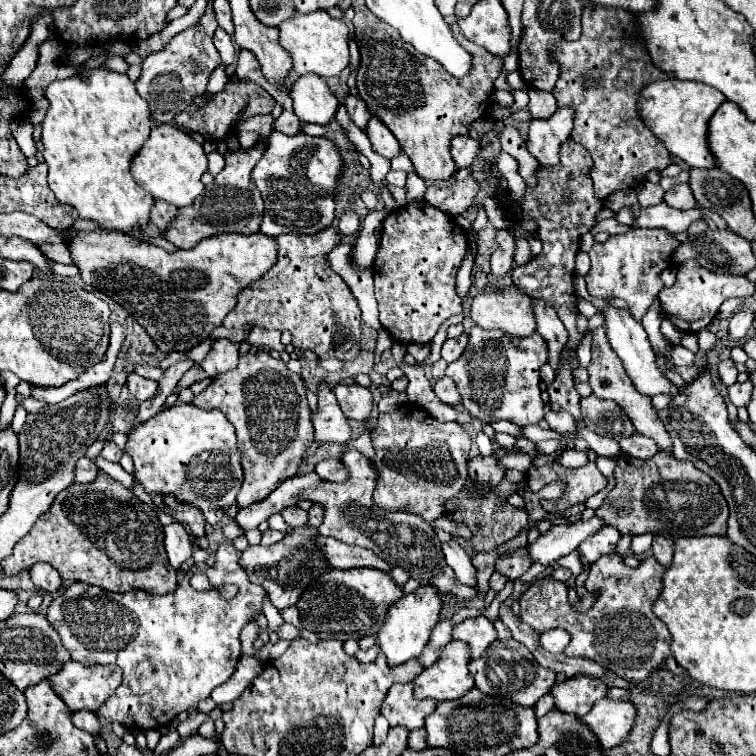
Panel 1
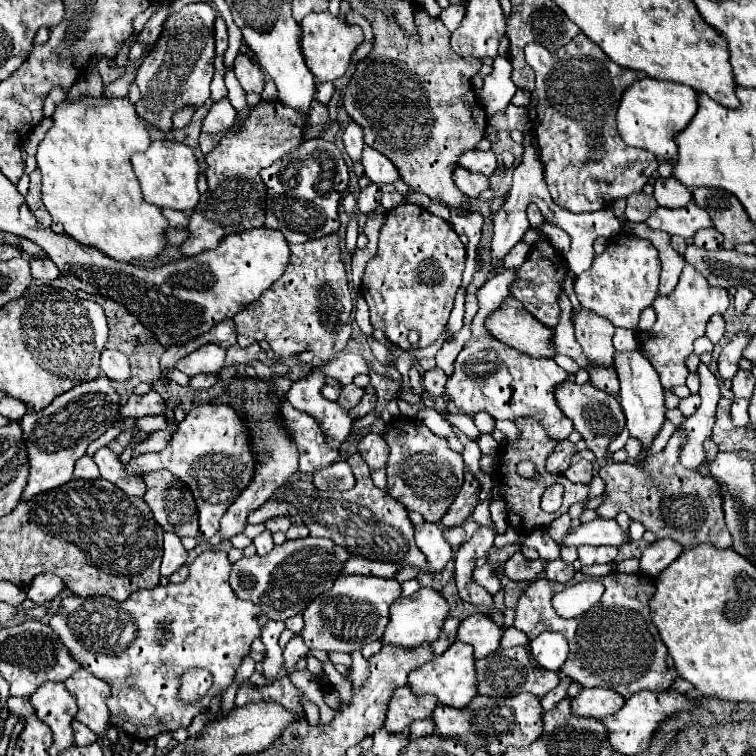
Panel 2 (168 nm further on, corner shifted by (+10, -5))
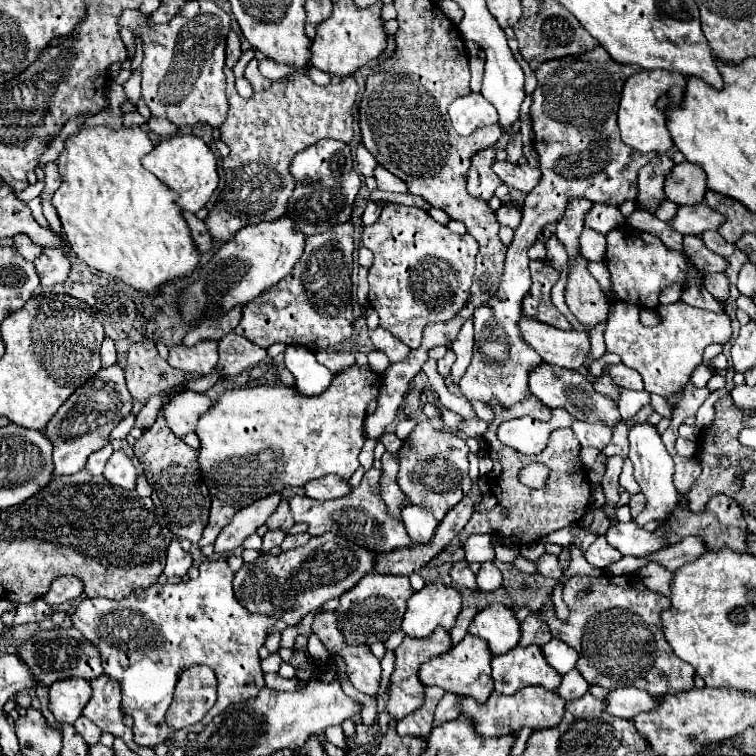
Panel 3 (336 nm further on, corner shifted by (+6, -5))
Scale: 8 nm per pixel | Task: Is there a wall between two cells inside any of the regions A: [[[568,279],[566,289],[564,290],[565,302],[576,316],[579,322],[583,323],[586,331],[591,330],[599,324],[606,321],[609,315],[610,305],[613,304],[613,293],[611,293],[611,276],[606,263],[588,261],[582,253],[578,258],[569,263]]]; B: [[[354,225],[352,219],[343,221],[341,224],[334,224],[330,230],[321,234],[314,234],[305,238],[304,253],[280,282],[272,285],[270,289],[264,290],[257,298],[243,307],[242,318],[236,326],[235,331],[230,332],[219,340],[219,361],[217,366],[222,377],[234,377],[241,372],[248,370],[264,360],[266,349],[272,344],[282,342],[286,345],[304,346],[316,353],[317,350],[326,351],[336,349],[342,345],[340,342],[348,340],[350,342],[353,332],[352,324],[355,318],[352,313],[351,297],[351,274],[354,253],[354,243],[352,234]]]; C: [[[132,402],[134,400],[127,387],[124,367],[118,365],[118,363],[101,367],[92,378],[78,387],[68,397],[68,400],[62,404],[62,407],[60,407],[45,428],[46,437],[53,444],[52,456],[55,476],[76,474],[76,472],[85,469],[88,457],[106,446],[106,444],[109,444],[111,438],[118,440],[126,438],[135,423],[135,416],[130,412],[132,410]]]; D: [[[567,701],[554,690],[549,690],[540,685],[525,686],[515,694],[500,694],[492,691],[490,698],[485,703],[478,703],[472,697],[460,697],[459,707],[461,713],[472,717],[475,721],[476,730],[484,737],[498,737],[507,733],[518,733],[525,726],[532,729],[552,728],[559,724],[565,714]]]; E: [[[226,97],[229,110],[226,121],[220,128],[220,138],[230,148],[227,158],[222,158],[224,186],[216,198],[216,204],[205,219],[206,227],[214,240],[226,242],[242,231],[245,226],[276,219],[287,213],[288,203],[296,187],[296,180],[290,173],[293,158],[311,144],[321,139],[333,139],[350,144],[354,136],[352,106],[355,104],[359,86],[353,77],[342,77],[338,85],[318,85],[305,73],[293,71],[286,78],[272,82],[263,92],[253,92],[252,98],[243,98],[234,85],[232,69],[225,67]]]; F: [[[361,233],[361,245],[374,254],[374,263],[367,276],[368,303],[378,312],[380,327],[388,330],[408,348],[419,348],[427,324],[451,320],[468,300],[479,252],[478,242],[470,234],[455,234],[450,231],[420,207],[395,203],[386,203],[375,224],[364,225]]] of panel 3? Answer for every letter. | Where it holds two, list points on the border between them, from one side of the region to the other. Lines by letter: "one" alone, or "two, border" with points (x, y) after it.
A: two, border (589, 261), (587, 269), (610, 304)
B: two, border (234, 331), (250, 340), (265, 349)
C: two, border (130, 413), (109, 433), (111, 437)
D: one
E: one
F: one

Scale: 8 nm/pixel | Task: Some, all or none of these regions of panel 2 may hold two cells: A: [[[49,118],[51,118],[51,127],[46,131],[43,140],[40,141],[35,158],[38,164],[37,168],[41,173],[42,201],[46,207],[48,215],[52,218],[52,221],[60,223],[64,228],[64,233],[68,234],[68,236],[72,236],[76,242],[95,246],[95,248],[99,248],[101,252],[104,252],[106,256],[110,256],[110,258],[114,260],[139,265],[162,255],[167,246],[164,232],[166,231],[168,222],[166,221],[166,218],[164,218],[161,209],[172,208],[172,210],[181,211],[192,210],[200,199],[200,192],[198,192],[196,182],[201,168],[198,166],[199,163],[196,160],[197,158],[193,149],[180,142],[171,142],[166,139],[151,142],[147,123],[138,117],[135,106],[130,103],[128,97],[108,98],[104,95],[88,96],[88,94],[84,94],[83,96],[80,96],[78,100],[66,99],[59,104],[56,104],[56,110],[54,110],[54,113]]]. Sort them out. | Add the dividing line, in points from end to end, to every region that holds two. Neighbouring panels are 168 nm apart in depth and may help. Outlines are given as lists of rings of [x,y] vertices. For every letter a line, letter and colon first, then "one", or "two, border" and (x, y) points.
A: two, border (151, 142), (145, 149), (136, 151), (130, 157), (130, 163), (141, 196), (160, 209)

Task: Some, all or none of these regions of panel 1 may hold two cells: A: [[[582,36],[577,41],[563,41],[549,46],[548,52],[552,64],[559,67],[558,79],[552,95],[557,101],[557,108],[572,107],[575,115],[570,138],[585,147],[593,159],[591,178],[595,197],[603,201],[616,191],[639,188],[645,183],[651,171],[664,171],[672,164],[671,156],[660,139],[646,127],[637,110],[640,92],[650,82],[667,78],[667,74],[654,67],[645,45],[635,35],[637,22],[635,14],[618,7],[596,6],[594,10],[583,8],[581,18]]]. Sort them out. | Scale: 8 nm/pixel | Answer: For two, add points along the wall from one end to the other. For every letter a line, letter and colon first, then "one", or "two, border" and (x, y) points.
A: one

